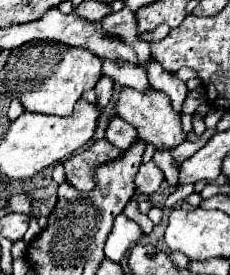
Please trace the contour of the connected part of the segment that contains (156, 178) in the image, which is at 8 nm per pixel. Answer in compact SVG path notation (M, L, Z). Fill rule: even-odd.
M154 161L140 165L140 171L138 171L138 175L136 175L138 193L150 195L150 193L154 193L154 191L160 187L162 181L164 181L164 173L158 169L158 165L156 165Z

